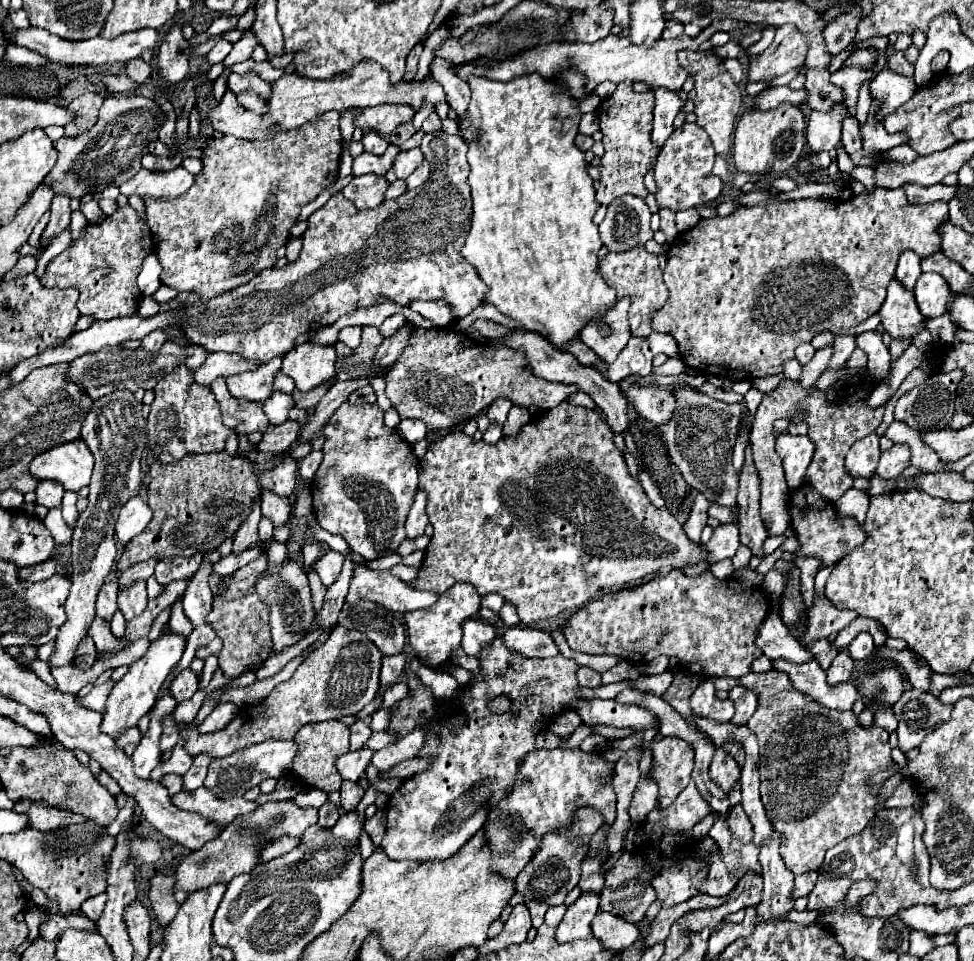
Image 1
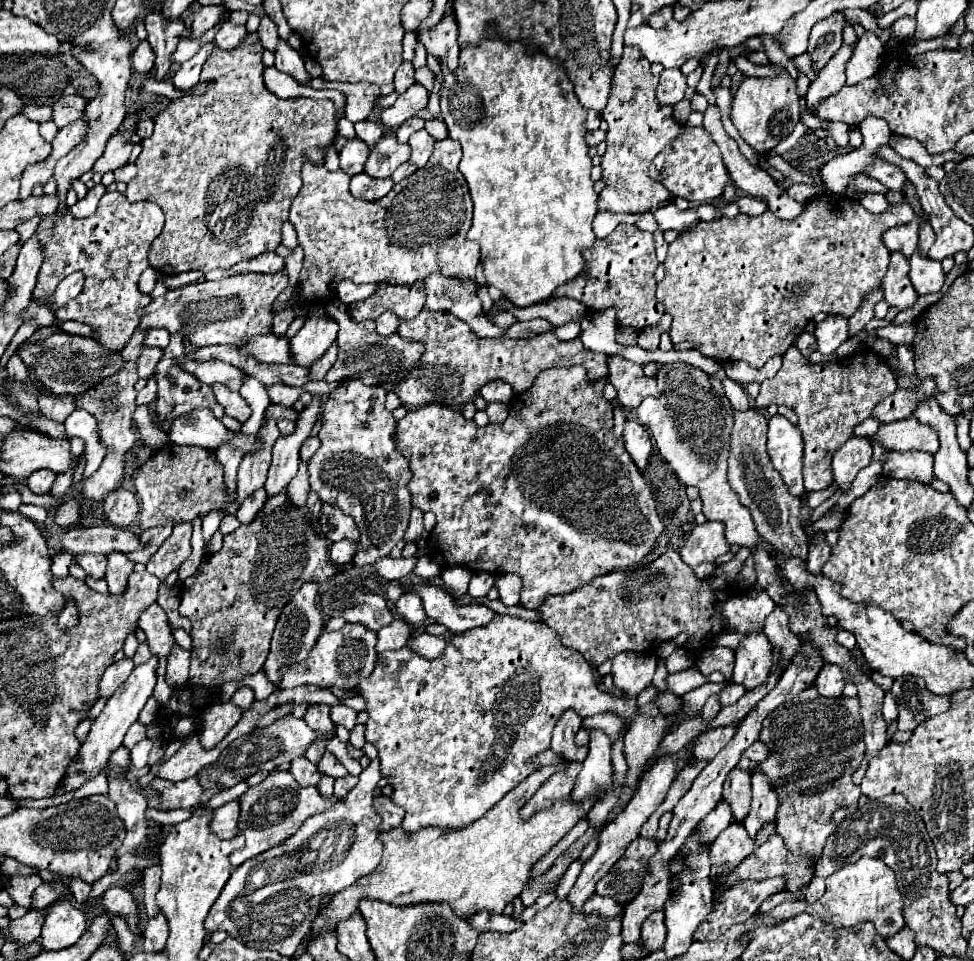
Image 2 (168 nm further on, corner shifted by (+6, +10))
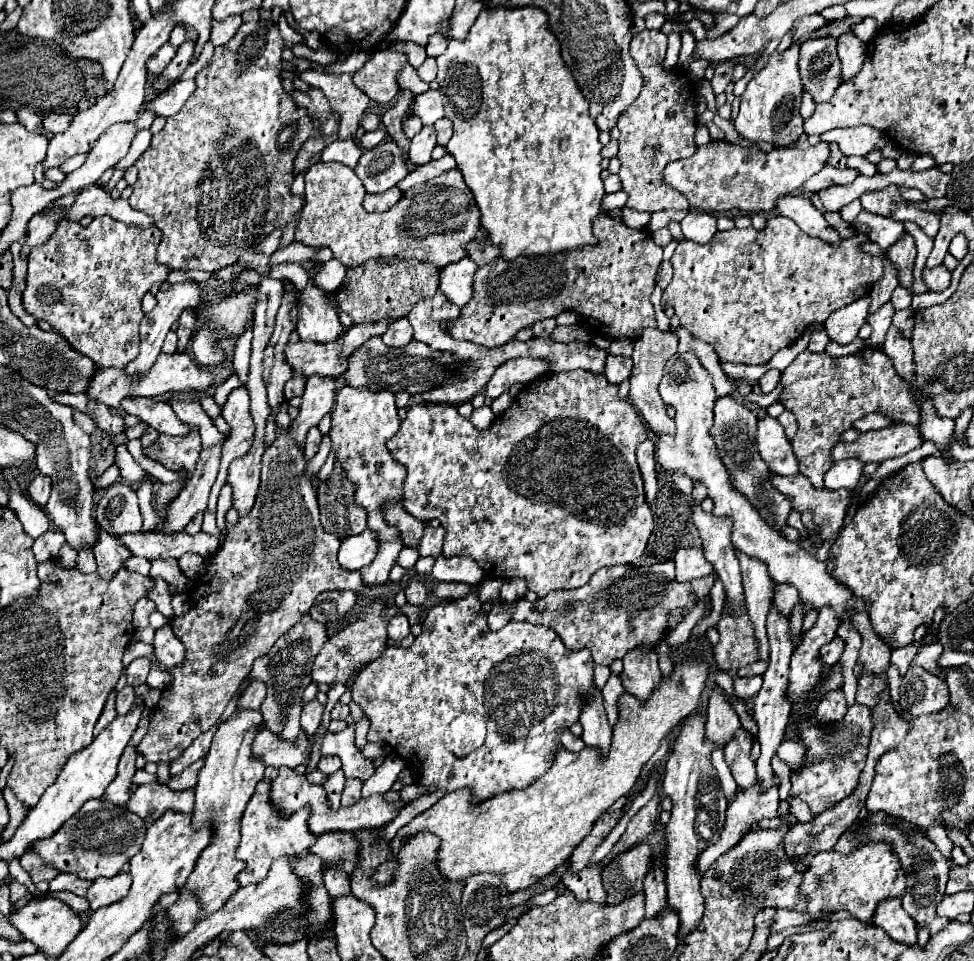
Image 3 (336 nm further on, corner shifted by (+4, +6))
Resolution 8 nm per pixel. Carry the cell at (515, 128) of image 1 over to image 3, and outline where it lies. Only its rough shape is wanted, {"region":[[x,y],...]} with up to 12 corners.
{"region":[[540,8],[436,58],[500,256],[598,242],[602,144]]}

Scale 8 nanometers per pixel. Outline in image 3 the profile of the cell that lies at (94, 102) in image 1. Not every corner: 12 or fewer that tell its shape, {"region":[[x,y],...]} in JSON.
{"region":[[52,112],[44,118],[46,132],[68,130],[72,114]]}

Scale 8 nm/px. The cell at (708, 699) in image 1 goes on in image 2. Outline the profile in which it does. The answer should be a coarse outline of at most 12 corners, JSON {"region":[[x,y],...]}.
{"region":[[730,684],[720,692],[722,706],[738,702],[746,688]]}

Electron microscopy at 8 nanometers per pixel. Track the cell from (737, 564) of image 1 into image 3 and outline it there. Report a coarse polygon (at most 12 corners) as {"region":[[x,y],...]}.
{"region":[[736,550],[758,662],[768,662],[766,616],[774,582],[764,562]]}

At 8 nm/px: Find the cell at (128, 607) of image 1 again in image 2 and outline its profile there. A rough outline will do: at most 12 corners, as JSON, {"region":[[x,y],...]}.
{"region":[[110,552],[106,582],[110,594],[122,594],[134,562]]}

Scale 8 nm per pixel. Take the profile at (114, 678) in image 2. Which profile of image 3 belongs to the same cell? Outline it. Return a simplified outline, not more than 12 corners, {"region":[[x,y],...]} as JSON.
{"region":[[146,658],[126,666],[128,686],[144,684],[150,660]]}

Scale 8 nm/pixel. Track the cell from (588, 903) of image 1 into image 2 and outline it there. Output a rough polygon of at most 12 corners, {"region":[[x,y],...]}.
{"region":[[672,757],[644,773],[628,806],[604,826],[568,898],[574,910],[640,836],[675,780]]}

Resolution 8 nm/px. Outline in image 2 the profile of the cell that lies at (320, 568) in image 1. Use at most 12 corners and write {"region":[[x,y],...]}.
{"region":[[338,540],[330,546],[330,560],[336,566],[352,564],[358,542]]}

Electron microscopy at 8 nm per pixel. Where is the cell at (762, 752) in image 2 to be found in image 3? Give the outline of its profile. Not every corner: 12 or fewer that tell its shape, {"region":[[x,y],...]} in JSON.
{"region":[[784,740],[778,746],[778,758],[790,768],[800,768],[804,746]]}

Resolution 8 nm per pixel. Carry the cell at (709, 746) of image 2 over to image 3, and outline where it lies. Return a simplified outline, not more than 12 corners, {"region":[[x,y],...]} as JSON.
{"region":[[716,688],[708,704],[706,742],[726,744],[740,718]]}

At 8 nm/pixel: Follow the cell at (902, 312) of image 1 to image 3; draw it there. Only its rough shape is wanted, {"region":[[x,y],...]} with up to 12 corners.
{"region":[[904,234],[888,252],[898,282],[912,292],[916,244]]}

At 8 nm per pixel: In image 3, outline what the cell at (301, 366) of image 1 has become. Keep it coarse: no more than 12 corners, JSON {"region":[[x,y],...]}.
{"region":[[302,290],[296,332],[300,340],[328,344],[344,332],[326,292]]}

